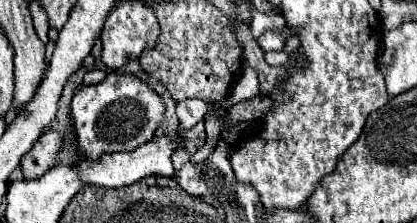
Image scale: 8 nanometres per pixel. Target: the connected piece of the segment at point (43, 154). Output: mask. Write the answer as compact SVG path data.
M47 131L41 139L33 145L33 149L21 159L21 173L23 179L33 179L45 175L53 163L57 153L63 149L63 137L57 131Z

